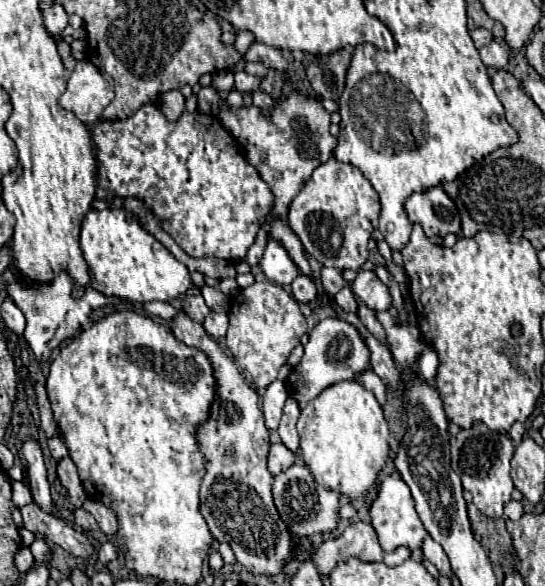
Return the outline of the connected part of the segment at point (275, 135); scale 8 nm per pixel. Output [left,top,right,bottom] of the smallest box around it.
[218,90,336,280]

